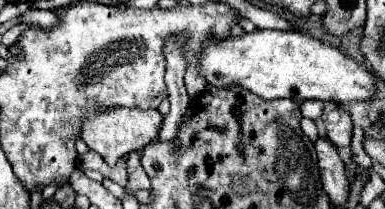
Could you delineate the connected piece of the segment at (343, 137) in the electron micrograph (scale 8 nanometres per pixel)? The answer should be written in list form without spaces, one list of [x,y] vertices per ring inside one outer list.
[[[335,102],[325,104],[323,108],[323,116],[321,116],[325,130],[327,130],[327,138],[333,146],[343,148],[351,144],[351,136],[353,136],[353,122],[349,112],[341,110]]]

